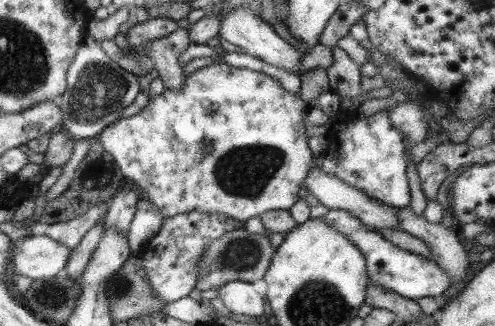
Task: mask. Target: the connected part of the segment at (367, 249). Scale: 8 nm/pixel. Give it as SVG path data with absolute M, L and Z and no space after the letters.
M329 209L320 220L325 226L332 227L333 230L344 235L357 250L360 250L365 261L369 283L380 285L392 293L413 301L426 298L426 296L438 296L444 288L450 285L450 277L438 267L436 262L398 249L398 246L387 242L375 230L363 226L348 212Z

